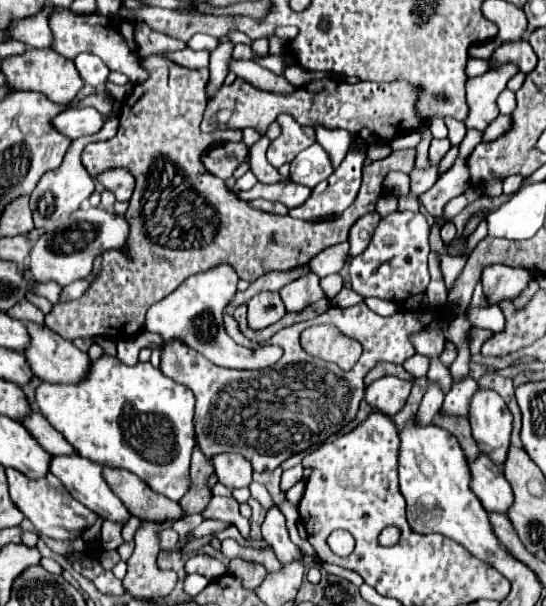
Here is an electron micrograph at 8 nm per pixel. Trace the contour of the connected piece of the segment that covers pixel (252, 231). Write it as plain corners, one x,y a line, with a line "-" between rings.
148,56
142,60
148,78
132,88
132,94
126,100
126,112
120,112
120,126
112,140
88,144
82,152
82,164
92,178
102,174
110,168
126,168
136,178
136,188
130,198
130,206
126,210
126,222
130,224
130,234
124,250
106,250
102,272
90,284
88,292
72,302
56,304
46,314
46,326
58,332
64,338
86,338
86,336
104,336
110,340
128,338
140,334
144,330
144,320
148,308
174,292
186,278
216,268
220,264
230,264
238,278
254,282
262,274
270,270
288,270
294,266
308,264
318,252
326,250
328,246
340,244
348,240
350,226
364,214
374,212
376,202
384,196
384,178
392,170
400,170
410,174
416,160
416,150
392,150
392,154
384,160
376,160
364,166
362,188
354,200
354,204
344,210
338,218
320,220
320,222
304,222
294,220
290,216
276,216
262,210
250,208
246,202
236,198
232,190
226,186
224,180
212,176
206,166
202,164
202,152
216,142
240,142
242,132
238,129
220,129
220,132
204,134
200,130
200,122
206,108
206,82
208,82
208,68
190,70
178,64
172,64
160,56

